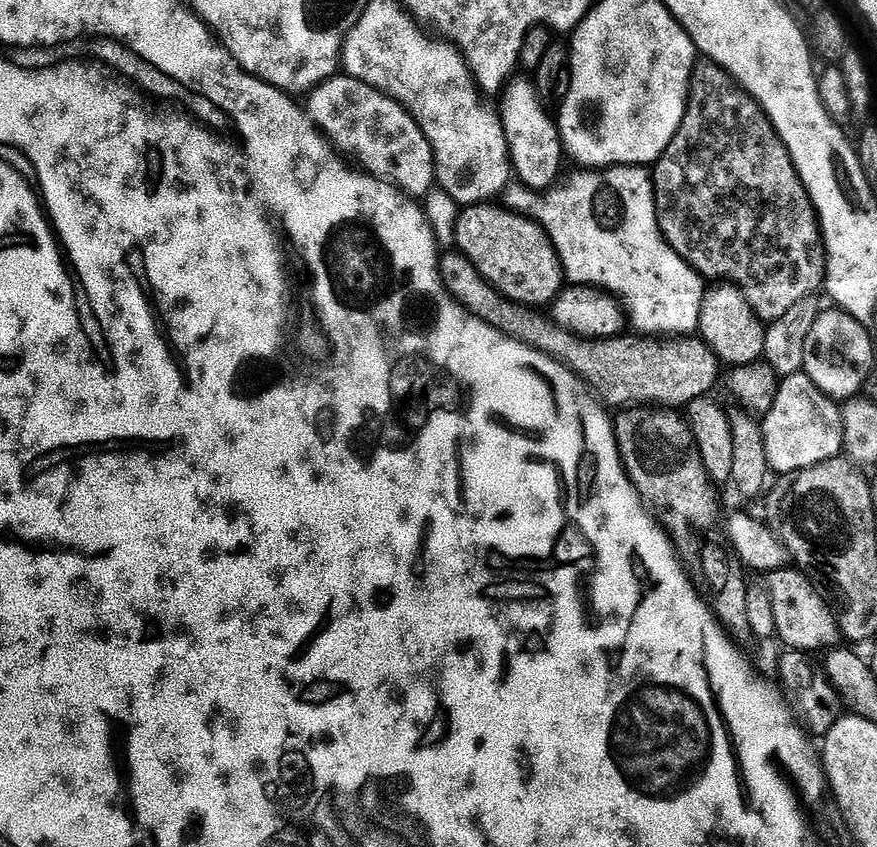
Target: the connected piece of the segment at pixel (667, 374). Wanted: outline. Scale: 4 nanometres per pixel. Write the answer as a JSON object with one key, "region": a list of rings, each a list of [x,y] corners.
{"region":[[[441,251],[440,277],[452,299],[479,320],[565,364],[605,405],[640,406],[649,402],[654,406],[684,410],[694,398],[702,398],[713,391],[711,388],[720,376],[722,365],[703,340],[657,338],[652,334],[621,334],[604,339],[579,336],[557,324],[547,311],[511,300],[482,278],[466,254],[451,251]]]}

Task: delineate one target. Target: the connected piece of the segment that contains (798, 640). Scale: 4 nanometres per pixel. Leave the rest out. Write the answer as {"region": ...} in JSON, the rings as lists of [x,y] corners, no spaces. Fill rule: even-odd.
{"region":[[[785,566],[769,572],[766,576],[766,589],[773,606],[775,635],[784,643],[783,647],[809,654],[823,653],[841,643],[842,633],[837,613],[824,601],[824,596],[815,588],[813,577],[795,567]]]}

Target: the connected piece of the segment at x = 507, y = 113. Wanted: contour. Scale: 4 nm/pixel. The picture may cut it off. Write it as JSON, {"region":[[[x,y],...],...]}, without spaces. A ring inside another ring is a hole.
{"region":[[[509,79],[503,89],[504,137],[508,143],[508,159],[511,171],[520,179],[519,183],[533,190],[546,190],[557,183],[560,172],[560,159],[565,159],[564,146],[560,142],[560,129],[557,121],[548,117],[544,109],[545,101],[536,92],[531,79]]]}

